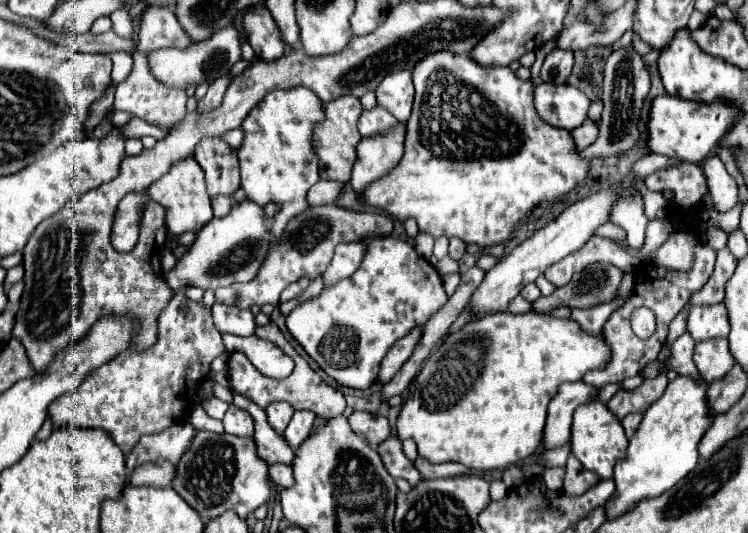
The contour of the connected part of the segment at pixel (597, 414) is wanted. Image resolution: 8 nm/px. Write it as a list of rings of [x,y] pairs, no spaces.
[[[590,402],[584,406],[578,406],[572,420],[572,440],[570,440],[572,454],[592,472],[596,472],[600,478],[612,478],[612,470],[618,460],[626,458],[628,438],[624,434],[622,422],[606,408],[604,402]]]

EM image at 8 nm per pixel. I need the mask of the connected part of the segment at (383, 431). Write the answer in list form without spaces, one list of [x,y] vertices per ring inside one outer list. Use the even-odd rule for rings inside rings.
[[[354,412],[350,418],[350,426],[356,434],[364,436],[368,444],[378,446],[390,436],[390,424],[386,416],[380,414],[370,414],[370,412]]]

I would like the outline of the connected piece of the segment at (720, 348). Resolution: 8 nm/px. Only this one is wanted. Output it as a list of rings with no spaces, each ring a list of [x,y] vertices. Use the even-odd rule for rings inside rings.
[[[704,340],[704,344],[694,346],[694,364],[702,378],[710,384],[724,378],[732,364],[732,354],[728,352],[728,340]]]

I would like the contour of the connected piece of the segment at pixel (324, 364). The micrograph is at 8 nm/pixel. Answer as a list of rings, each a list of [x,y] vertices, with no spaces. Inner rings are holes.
[[[384,236],[368,242],[364,262],[352,276],[296,306],[286,316],[286,326],[330,378],[348,388],[370,388],[390,346],[410,330],[424,326],[446,300],[436,268],[418,256],[412,244]]]

